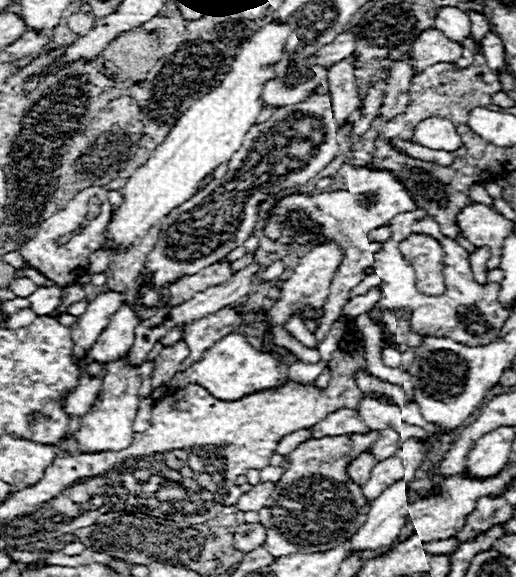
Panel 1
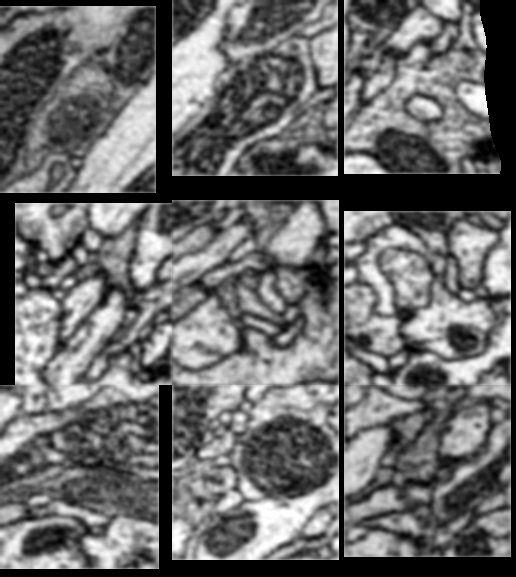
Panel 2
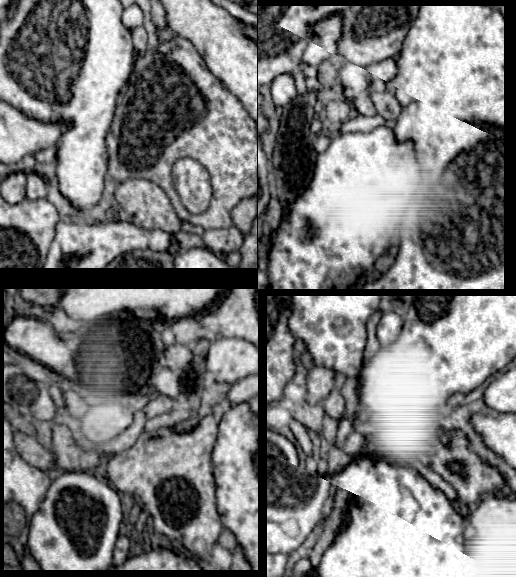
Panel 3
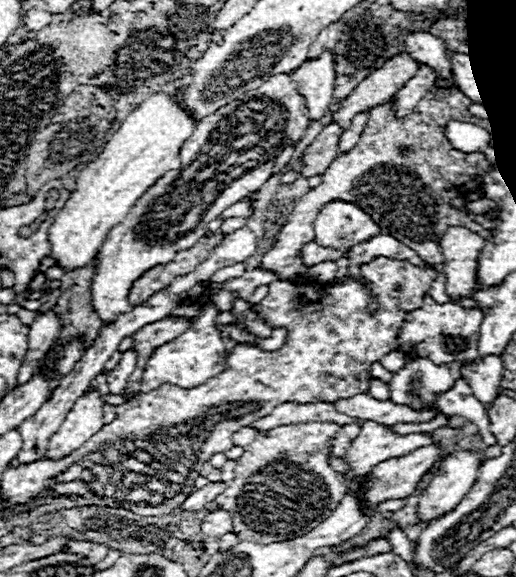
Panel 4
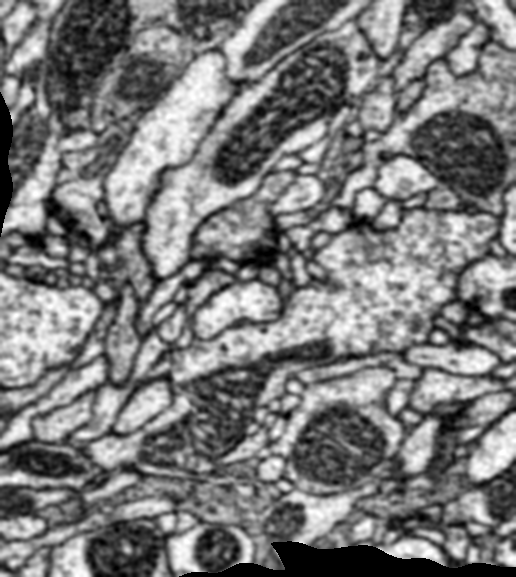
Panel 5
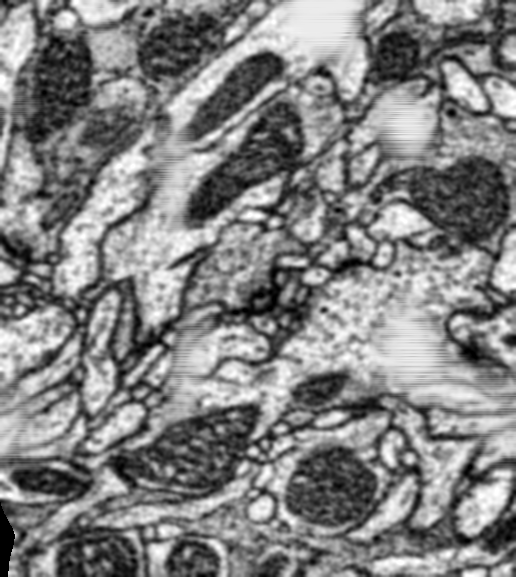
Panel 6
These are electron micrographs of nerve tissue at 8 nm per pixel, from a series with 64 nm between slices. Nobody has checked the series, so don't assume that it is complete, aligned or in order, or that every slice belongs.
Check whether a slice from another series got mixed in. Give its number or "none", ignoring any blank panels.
3

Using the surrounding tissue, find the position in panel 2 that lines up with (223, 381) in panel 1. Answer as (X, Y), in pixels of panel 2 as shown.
(196, 351)

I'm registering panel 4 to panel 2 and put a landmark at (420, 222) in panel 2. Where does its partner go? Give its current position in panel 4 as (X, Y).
(406, 225)

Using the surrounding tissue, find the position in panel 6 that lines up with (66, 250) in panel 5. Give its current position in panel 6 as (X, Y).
(8, 276)

